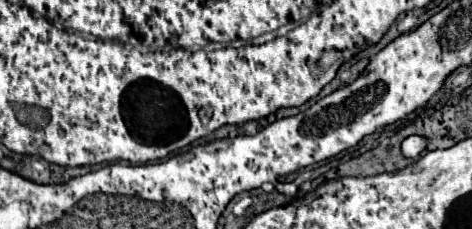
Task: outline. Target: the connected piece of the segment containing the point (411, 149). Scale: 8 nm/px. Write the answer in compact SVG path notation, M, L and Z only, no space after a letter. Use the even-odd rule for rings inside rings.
M412 134L408 138L402 140L402 156L404 158L418 158L424 150L426 150L426 144L428 144L428 138L426 136L420 136L420 134Z

